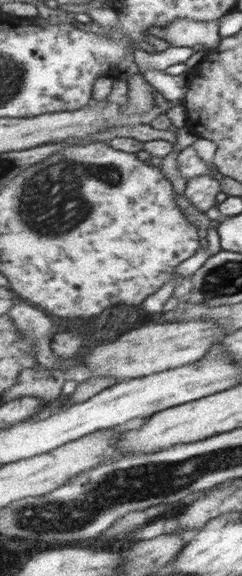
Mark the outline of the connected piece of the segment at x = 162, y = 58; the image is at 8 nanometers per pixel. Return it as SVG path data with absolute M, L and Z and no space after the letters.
M172 46L164 52L147 53L142 49L135 50L134 61L138 66L140 74L149 70L165 71L168 67L179 65L179 63L188 64L196 55L193 47L175 47Z

